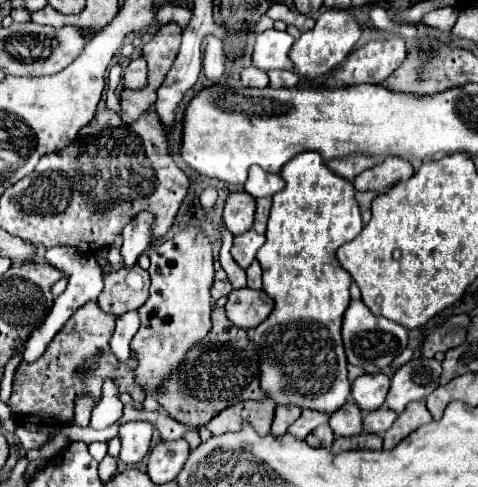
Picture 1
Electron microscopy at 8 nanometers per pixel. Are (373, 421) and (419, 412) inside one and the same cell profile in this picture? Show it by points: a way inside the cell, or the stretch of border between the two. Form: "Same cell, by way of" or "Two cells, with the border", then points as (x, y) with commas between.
Two cells, with the border (383, 435), (383, 433), (386, 433), (394, 425), (394, 422), (397, 421), (399, 415)

